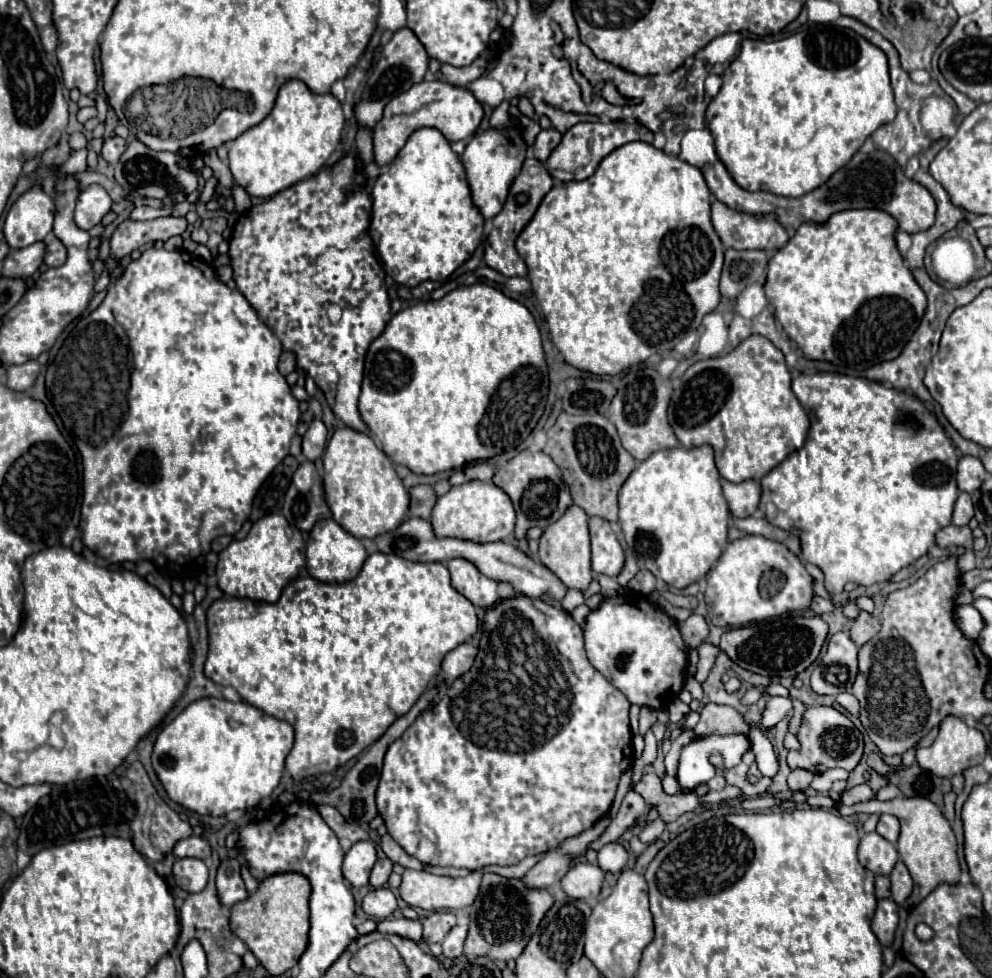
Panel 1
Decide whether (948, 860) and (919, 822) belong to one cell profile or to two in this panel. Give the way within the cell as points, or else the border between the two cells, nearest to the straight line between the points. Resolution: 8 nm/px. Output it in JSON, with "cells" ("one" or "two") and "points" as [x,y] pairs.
{"cells":"one","points":[[947,855],[931,838]]}

